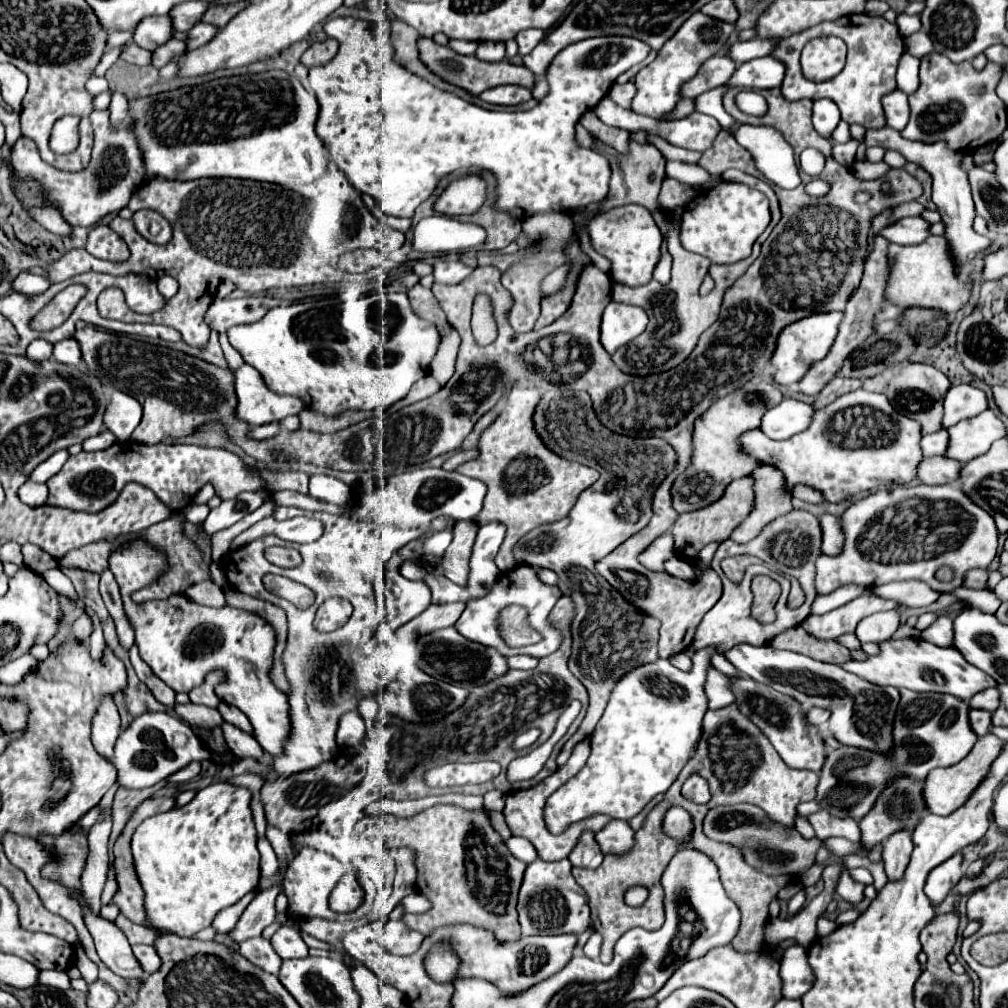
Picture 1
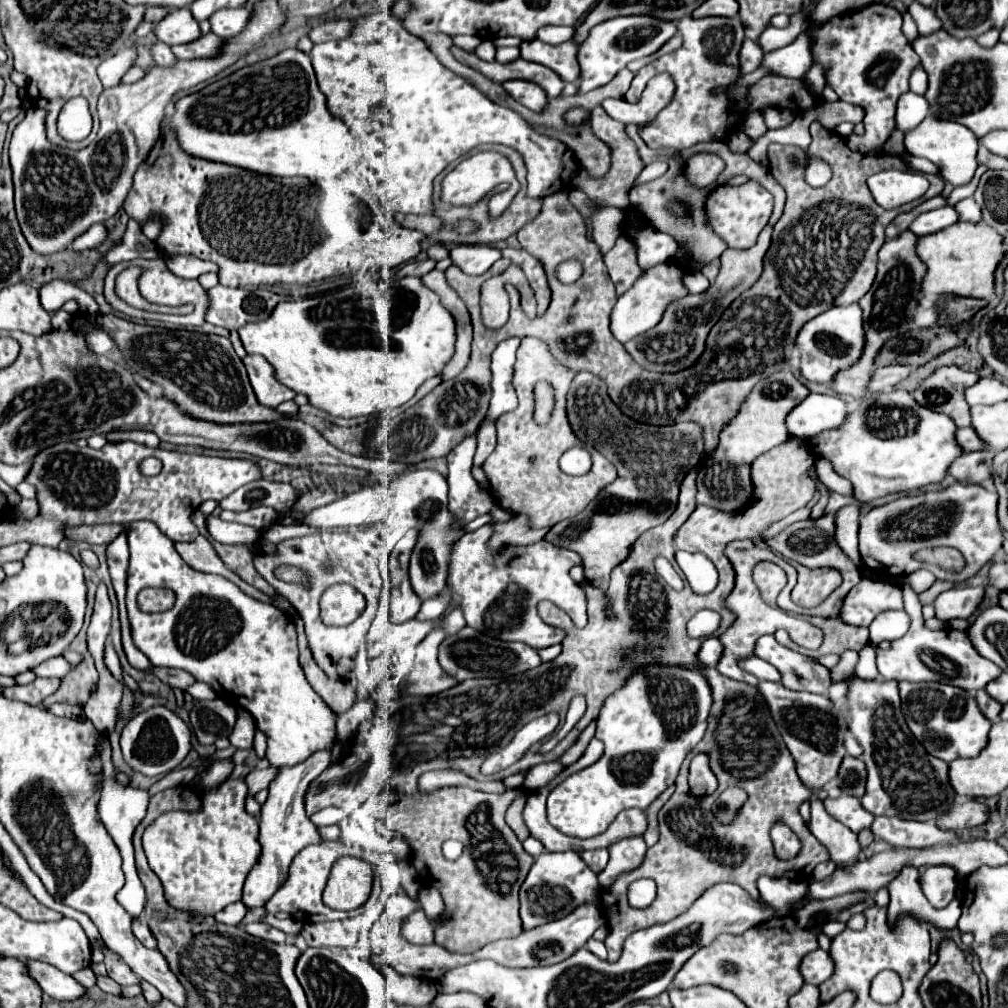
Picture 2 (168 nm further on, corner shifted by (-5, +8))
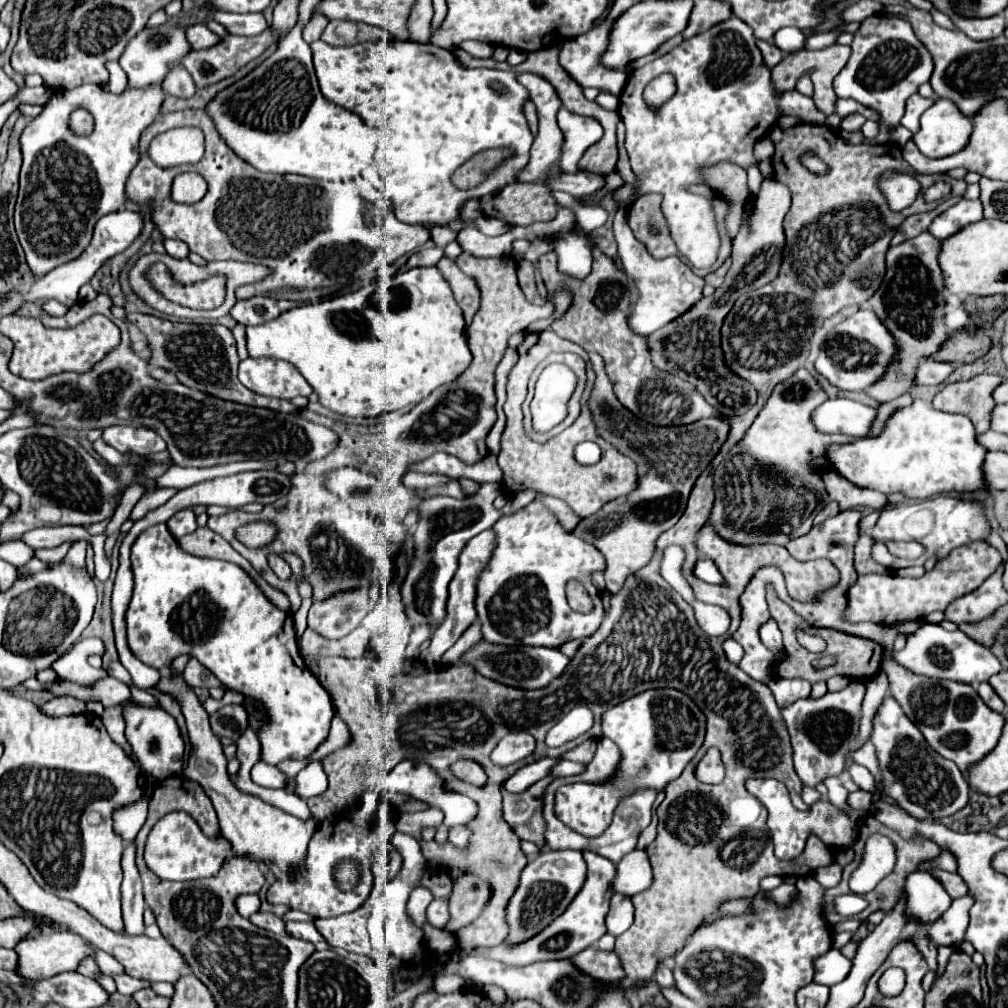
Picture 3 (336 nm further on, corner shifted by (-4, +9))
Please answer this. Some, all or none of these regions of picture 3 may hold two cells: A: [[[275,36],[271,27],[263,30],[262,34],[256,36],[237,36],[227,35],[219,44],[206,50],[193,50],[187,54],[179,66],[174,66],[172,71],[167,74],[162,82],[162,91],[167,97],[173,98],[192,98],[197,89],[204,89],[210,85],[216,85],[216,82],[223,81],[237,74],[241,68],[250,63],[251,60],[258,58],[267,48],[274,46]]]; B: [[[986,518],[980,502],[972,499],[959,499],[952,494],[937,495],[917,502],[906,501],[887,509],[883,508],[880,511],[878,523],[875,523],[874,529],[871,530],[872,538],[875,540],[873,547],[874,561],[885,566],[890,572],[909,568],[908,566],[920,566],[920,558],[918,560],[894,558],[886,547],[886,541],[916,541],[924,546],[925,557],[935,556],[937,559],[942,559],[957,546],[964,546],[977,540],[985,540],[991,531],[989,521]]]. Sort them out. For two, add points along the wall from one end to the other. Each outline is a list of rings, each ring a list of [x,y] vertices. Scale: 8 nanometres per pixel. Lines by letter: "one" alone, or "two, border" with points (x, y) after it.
A: two, border (181, 63), (191, 77), (196, 89)
B: one

